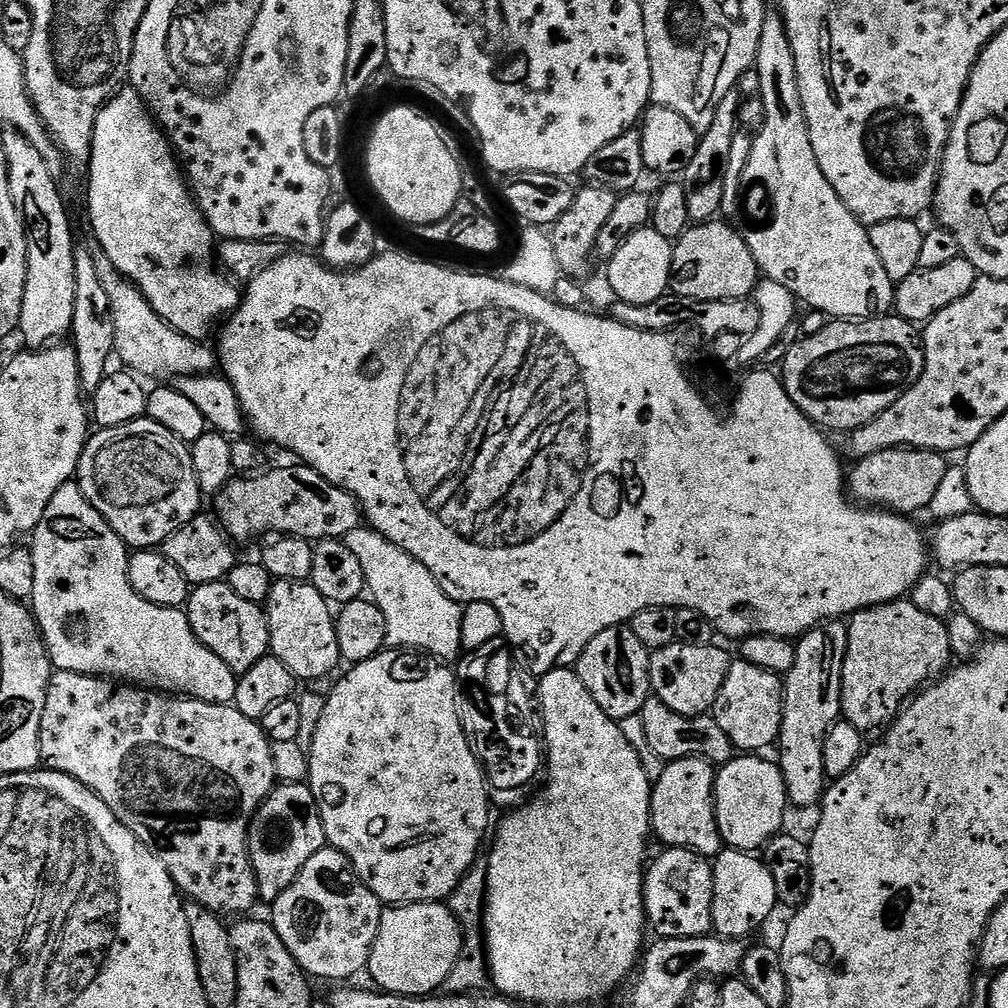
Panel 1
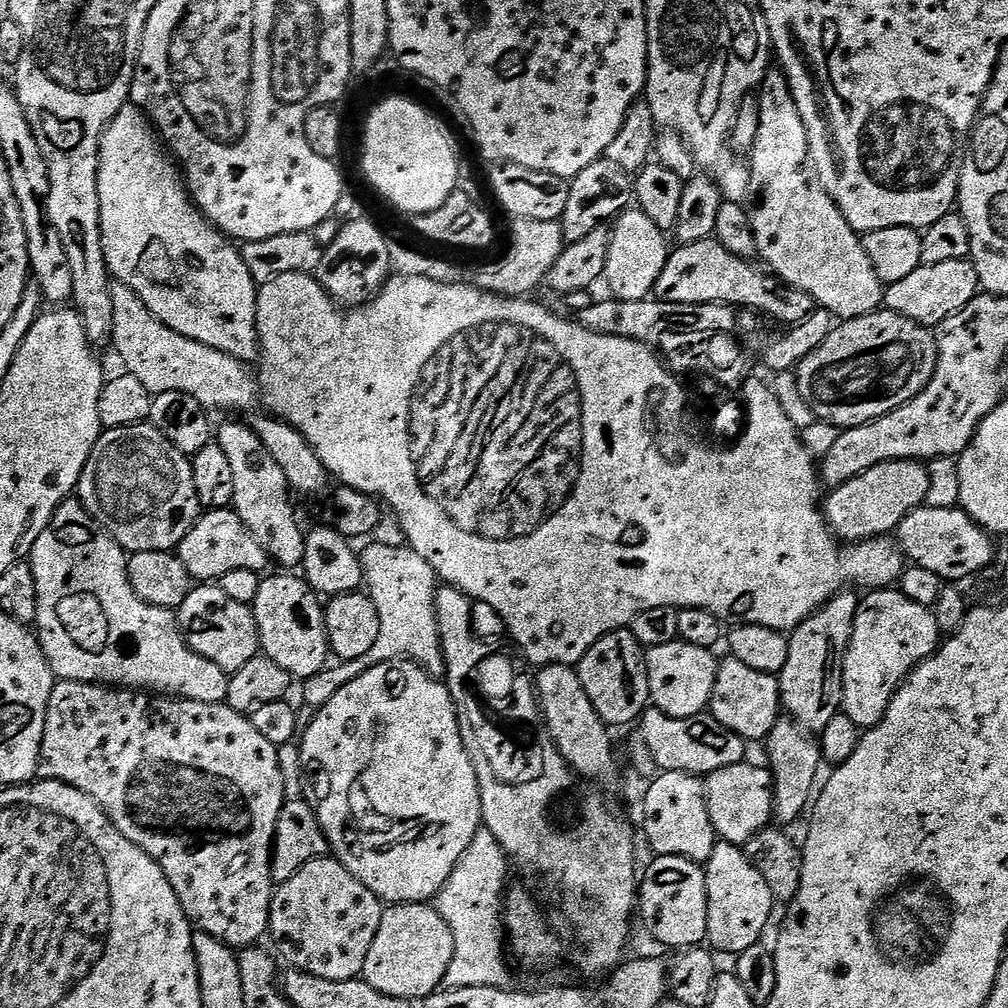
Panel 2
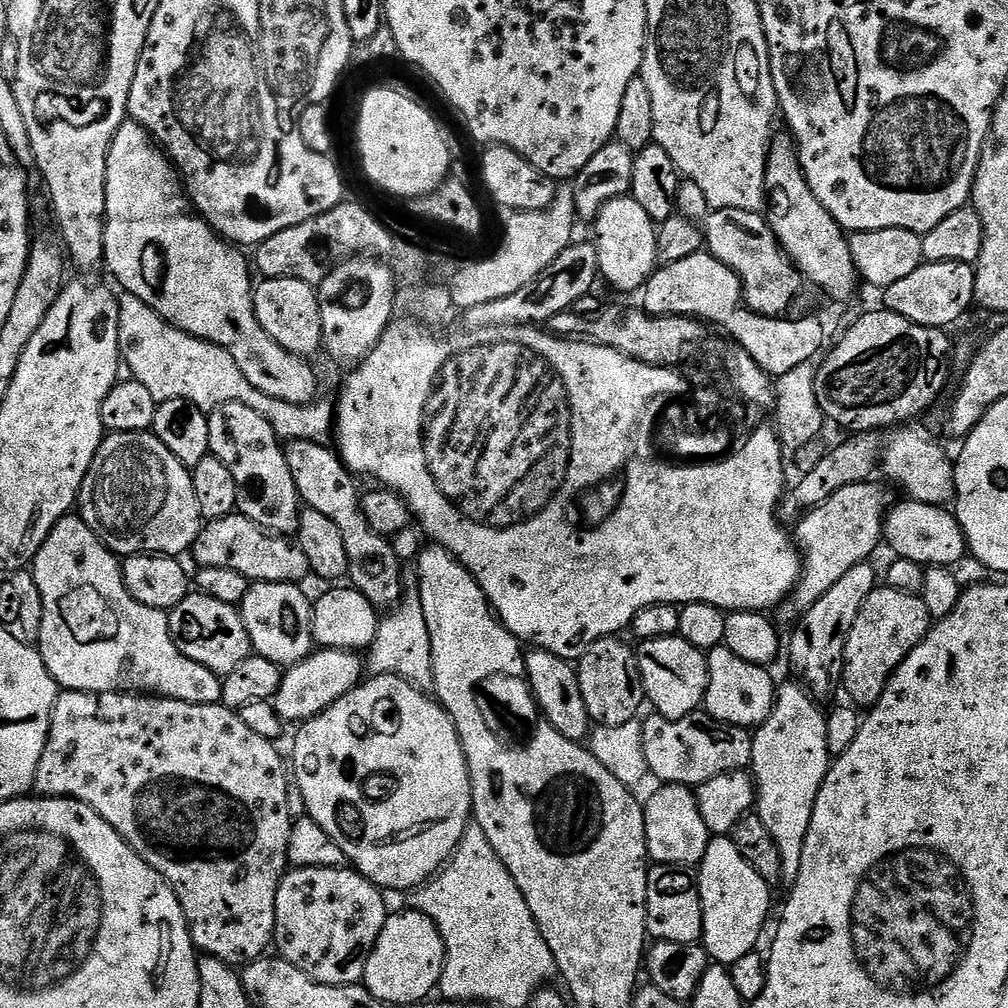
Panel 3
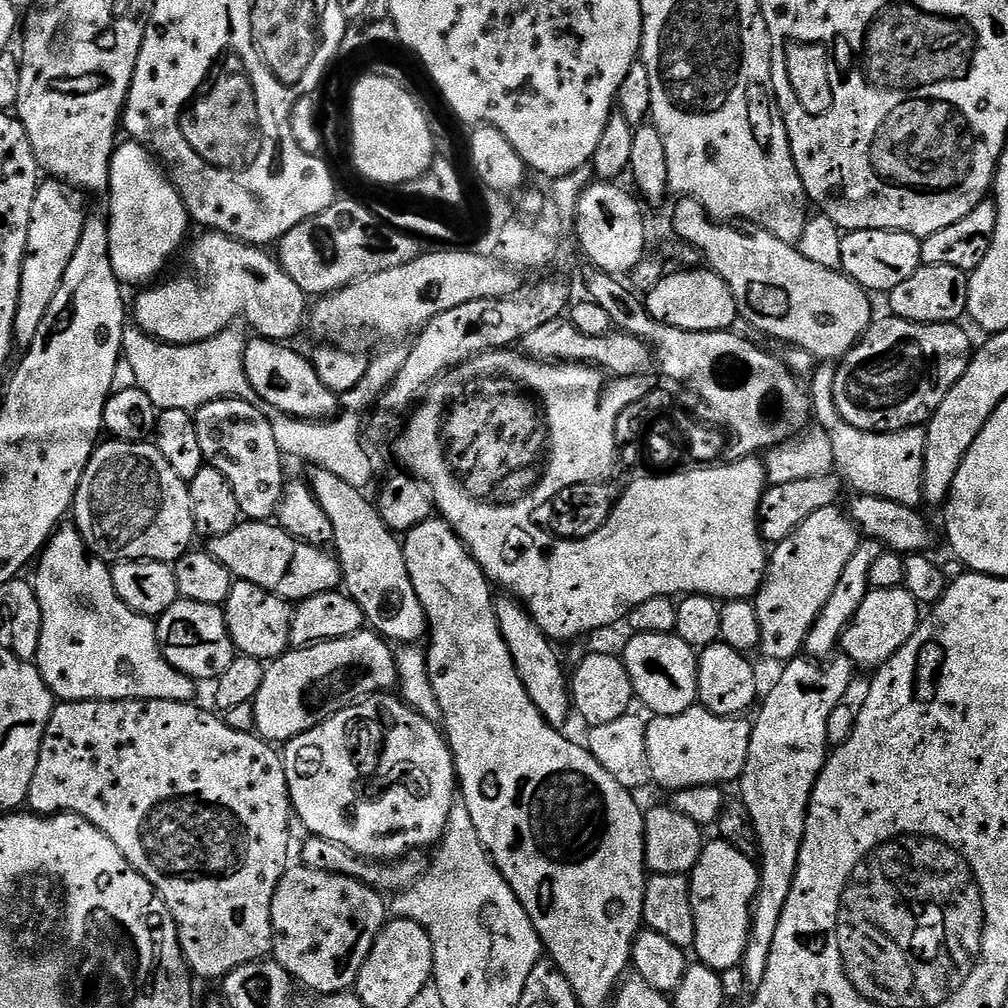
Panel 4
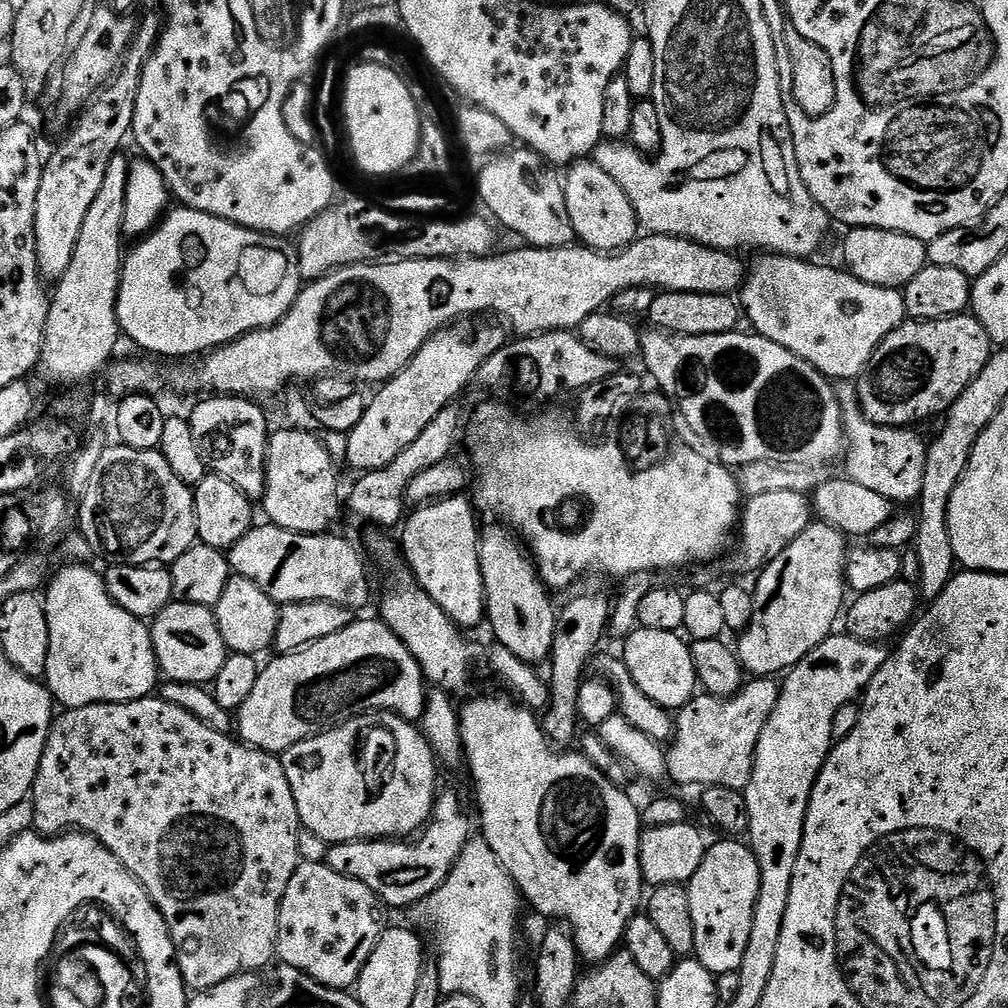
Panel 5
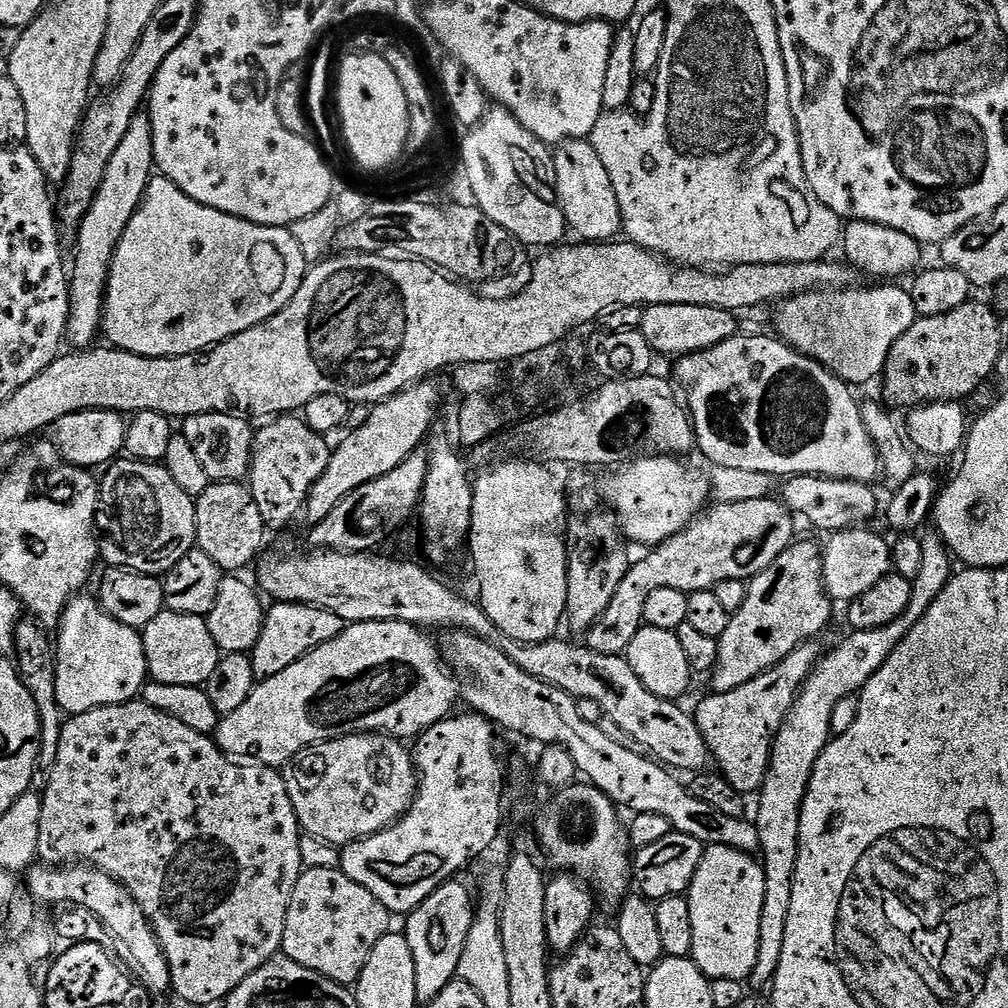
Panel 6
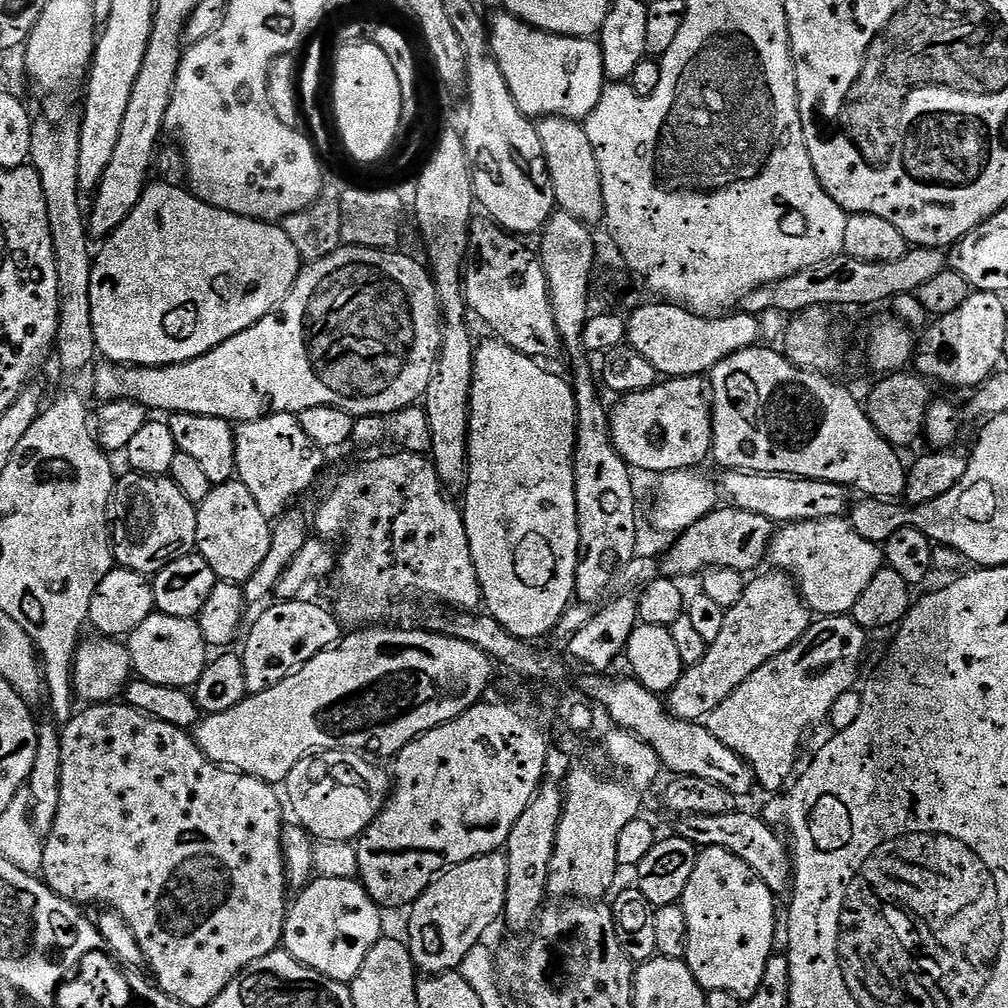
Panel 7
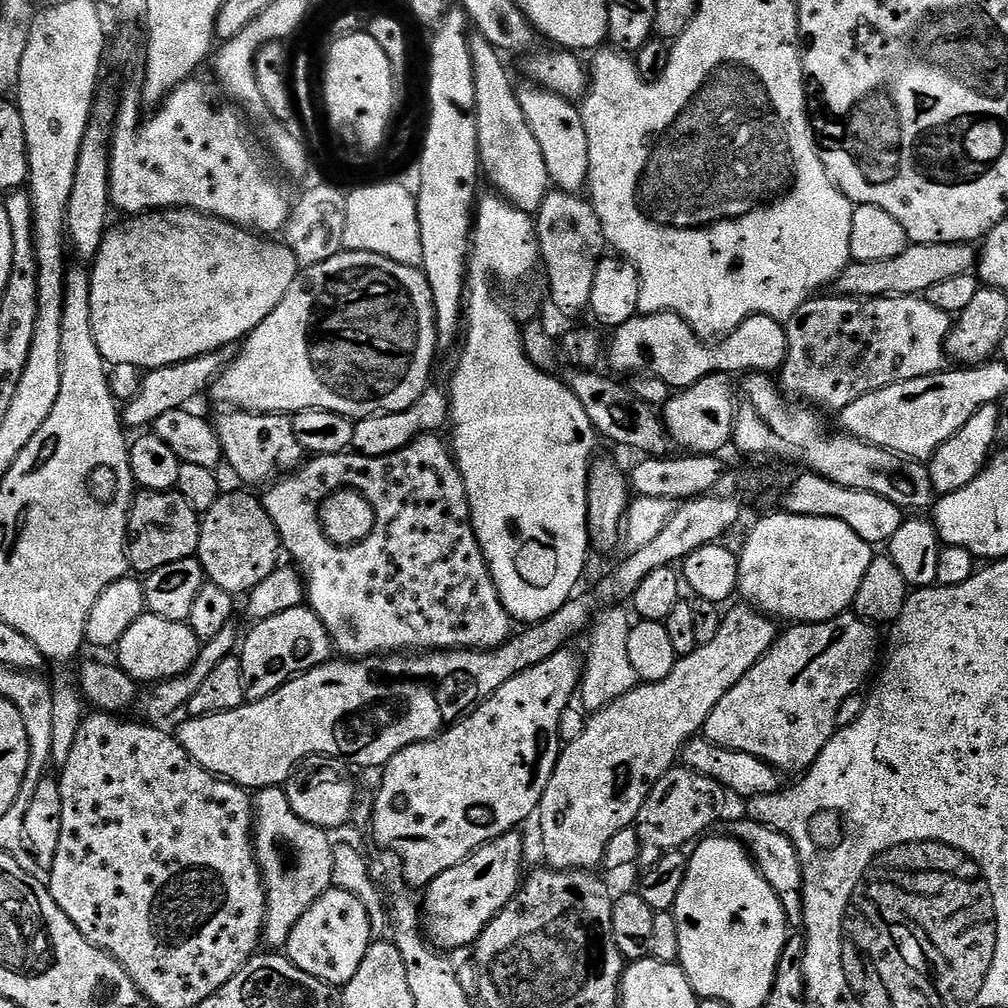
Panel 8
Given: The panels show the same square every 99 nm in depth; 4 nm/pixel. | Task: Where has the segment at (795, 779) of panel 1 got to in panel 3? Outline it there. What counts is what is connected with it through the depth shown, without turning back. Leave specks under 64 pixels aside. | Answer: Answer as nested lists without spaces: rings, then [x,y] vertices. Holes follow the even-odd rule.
[[[865,562],[846,570],[846,574],[842,574],[842,578],[838,578],[838,582],[834,582],[834,586],[830,586],[830,590],[826,590],[826,594],[822,594],[822,598],[818,598],[818,602],[814,602],[814,606],[810,606],[795,621],[796,629],[792,632],[792,641],[789,644],[787,641],[786,656],[788,652],[788,660],[796,671],[795,679],[801,685],[807,686],[817,701],[824,702],[824,699],[831,694],[832,687],[835,684],[837,687],[838,677],[844,667],[844,647],[854,626],[854,618],[858,618],[866,598],[870,598],[870,594],[878,587],[878,572],[876,576],[875,570],[870,565],[871,563]]]

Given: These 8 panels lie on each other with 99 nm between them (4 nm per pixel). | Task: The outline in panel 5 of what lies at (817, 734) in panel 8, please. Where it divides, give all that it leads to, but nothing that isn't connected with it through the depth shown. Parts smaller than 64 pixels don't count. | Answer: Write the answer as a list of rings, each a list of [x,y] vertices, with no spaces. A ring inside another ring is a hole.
[[[752,678],[732,696],[697,694],[674,716],[672,739],[666,748],[667,775],[680,784],[743,789],[754,770],[754,754],[762,726],[774,714],[780,684],[772,678]]]

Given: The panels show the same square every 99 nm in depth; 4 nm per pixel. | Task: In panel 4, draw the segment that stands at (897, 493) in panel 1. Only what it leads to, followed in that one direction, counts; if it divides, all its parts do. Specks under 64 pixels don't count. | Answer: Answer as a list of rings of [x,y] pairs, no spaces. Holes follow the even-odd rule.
[[[833,506],[810,514],[810,518],[806,518],[802,526],[798,526],[798,530],[790,534],[790,538],[786,538],[771,549],[764,583],[754,597],[758,624],[762,626],[759,655],[764,655],[768,660],[787,662],[797,659],[804,652],[804,643],[814,622],[822,614],[826,602],[830,602],[830,594],[834,594],[834,588],[838,586],[838,578],[842,578],[842,570],[846,570],[846,562],[850,562],[854,550],[858,550],[861,539],[862,532],[851,515],[845,509],[843,512],[840,506]]]

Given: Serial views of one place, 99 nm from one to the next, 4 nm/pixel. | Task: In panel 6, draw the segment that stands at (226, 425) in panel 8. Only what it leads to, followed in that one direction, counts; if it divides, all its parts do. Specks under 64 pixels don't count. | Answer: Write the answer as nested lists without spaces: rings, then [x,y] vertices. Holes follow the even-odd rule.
[[[285,414],[267,421],[252,441],[250,487],[262,514],[265,529],[284,528],[301,515],[312,484],[318,482],[331,460],[333,449],[321,433],[315,432],[296,414]]]

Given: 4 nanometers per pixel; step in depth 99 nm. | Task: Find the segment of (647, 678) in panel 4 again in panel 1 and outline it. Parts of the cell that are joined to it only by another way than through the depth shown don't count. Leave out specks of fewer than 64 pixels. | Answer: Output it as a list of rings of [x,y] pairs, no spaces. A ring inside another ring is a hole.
[[[677,642],[665,648],[655,649],[648,661],[652,692],[655,696],[663,704],[670,706],[670,710],[683,716],[703,716],[711,713],[718,698],[718,690],[722,690],[722,682],[726,682],[726,674],[733,661],[726,649],[716,647],[715,643],[686,646]]]

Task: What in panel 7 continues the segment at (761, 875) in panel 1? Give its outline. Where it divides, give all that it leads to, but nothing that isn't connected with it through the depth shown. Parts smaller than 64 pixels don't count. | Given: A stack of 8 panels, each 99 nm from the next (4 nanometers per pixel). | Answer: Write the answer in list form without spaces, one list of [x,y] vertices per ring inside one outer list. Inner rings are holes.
[[[705,848],[697,855],[682,907],[688,927],[686,963],[705,990],[730,990],[742,1002],[759,990],[766,962],[774,955],[776,900],[766,882],[734,854]]]

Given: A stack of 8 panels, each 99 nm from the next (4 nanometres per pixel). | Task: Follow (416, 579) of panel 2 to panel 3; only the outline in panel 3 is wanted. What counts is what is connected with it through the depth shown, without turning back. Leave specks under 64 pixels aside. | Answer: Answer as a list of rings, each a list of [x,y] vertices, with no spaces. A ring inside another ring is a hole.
[[[405,591],[400,603],[381,619],[378,634],[366,652],[366,668],[372,674],[400,676],[420,691],[432,692],[434,674],[430,654],[430,630],[426,630],[426,618],[422,614],[419,591]]]

